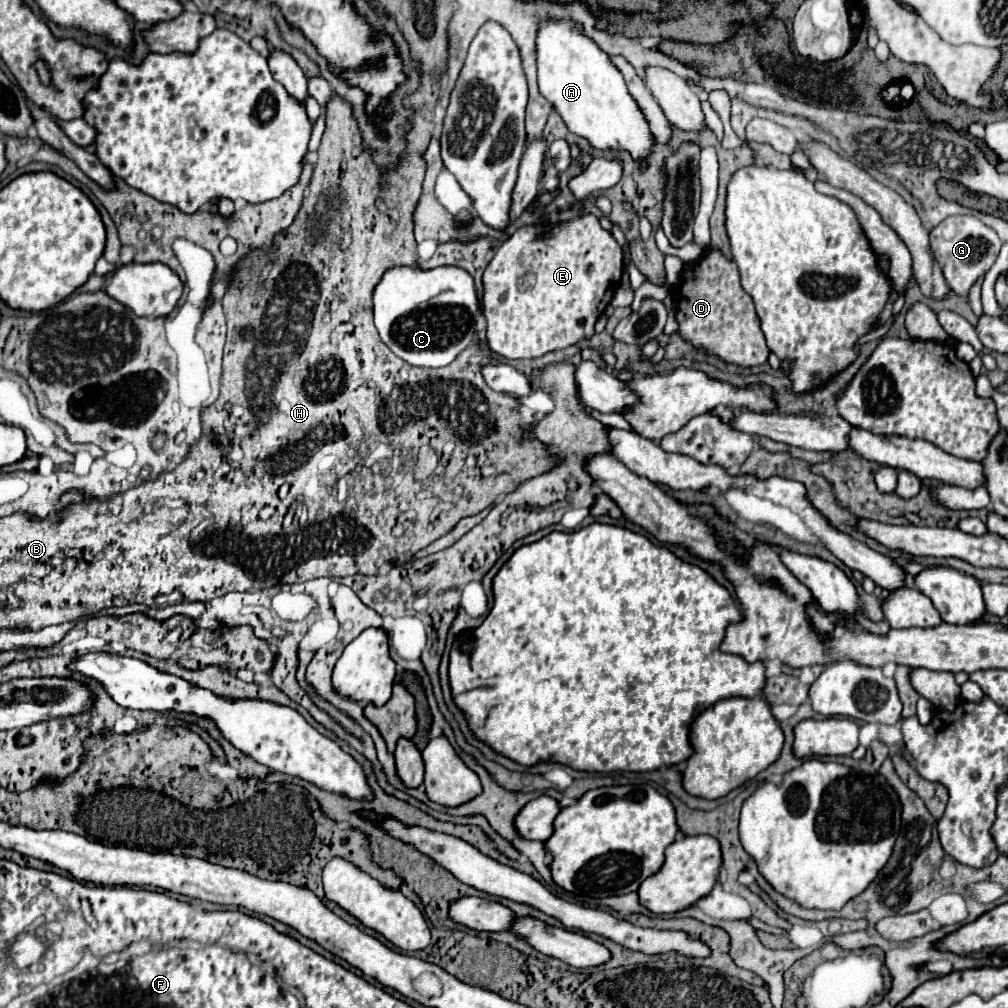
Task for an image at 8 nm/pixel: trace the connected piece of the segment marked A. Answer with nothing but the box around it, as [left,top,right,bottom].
[538,21,656,169]

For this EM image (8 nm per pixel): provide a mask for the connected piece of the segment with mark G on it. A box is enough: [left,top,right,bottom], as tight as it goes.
[930,215,1002,299]

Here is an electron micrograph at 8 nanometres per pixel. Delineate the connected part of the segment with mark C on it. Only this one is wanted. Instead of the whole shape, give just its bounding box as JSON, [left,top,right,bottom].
[372,265,478,367]

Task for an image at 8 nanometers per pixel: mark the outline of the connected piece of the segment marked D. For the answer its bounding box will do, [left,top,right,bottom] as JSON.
[670,247,768,367]

